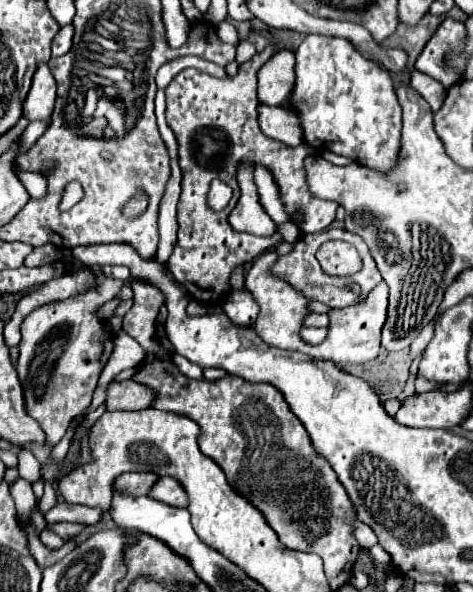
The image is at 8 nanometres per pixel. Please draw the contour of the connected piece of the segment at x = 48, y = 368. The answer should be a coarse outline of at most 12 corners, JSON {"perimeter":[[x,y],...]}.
{"perimeter":[[120,291],[42,305],[16,369],[50,445],[86,411],[114,335],[94,311]]}

